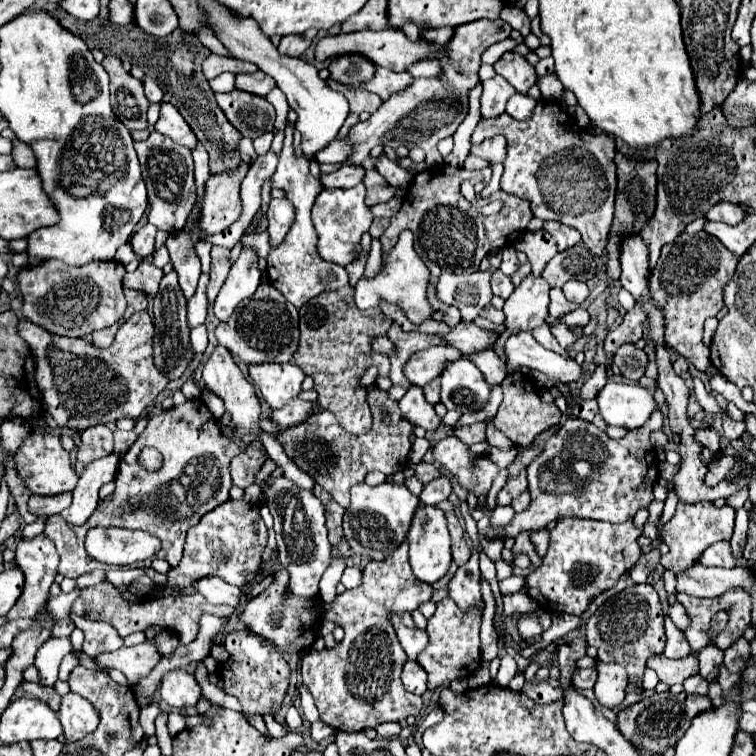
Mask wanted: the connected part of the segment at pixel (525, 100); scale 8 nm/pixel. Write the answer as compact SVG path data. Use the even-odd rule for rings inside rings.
M515 93L515 97L511 97L507 101L505 113L515 117L515 119L523 119L523 117L531 115L531 105L535 105L535 99L531 99L527 95L521 95L521 93Z

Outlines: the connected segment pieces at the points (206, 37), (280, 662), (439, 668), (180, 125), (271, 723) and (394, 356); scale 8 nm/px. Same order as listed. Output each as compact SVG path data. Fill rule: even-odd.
M202 26L197 33L197 37L212 53L226 57L231 56L228 50L223 46L219 39L217 39L208 26Z
M239 629L231 631L225 637L223 647L231 653L231 661L221 665L221 679L223 679L223 691L229 695L235 695L239 703L243 705L245 713L271 713L275 715L281 709L281 701L289 687L289 665L283 659L283 655L259 635Z
M449 597L441 599L437 603L437 609L433 617L427 619L427 635L429 643L427 647L417 655L417 663L427 671L427 689L435 689L443 683L449 683L453 679L471 675L479 665L479 625L481 617L477 613L463 613Z
M161 103L161 115L159 115L159 121L155 123L155 129L189 149L195 149L197 145L195 135L191 133L191 127L183 121L183 117L179 117L179 111L173 105Z
M263 715L269 735L274 738L282 738L287 735L287 727L274 720L271 715Z
M397 323L391 325L391 329L387 331L387 337L393 341L393 347L395 347L389 353L389 359L391 359L389 379L393 385L401 385L401 387L411 387L411 383L403 377L403 365L407 363L407 357L433 345L445 345L445 341L439 335L425 335L417 331L405 333Z

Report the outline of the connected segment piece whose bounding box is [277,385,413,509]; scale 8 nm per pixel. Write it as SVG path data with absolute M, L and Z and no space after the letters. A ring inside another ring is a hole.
M370 385L367 393L369 393L369 395L367 395L367 401L373 415L373 427L371 427L371 431L365 433L365 435L351 435L351 433L347 433L347 431L339 425L339 421L335 419L333 413L323 411L323 413L311 417L309 421L301 423L301 425L297 425L297 427L293 427L293 429L283 431L283 433L277 437L279 443L283 445L285 453L293 459L293 463L295 463L297 467L301 467L305 473L309 473L309 475L315 479L315 483L319 483L325 491L329 491L329 495L331 495L341 507L345 507L345 509L347 509L347 505L349 505L349 489L351 489L351 485L363 483L363 479L365 479L365 475L367 475L369 471L383 471L385 475L395 475L399 469L403 469L403 465L407 465L409 449L411 449L411 445L409 445L409 435L411 435L411 431L413 431L413 425L399 413L397 401L393 401L393 399L387 395L387 391L379 389L377 385ZM384 408L391 413L391 423L389 423L389 425L383 420L382 411Z

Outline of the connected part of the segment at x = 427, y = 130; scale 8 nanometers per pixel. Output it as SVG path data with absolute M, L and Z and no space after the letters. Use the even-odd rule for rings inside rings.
M479 19L455 27L451 41L445 45L445 57L439 57L443 75L429 79L415 79L409 87L393 93L387 101L383 101L381 107L365 123L357 123L353 127L355 133L351 133L351 137L359 141L359 153L355 153L351 161L361 163L375 145L389 145L393 149L401 145L413 149L417 145L427 153L427 167L441 165L443 159L437 151L437 143L445 137L451 137L457 131L459 123L467 117L469 89L479 83L479 67L483 51L493 43L507 39L509 33L511 25L501 19L495 21Z

